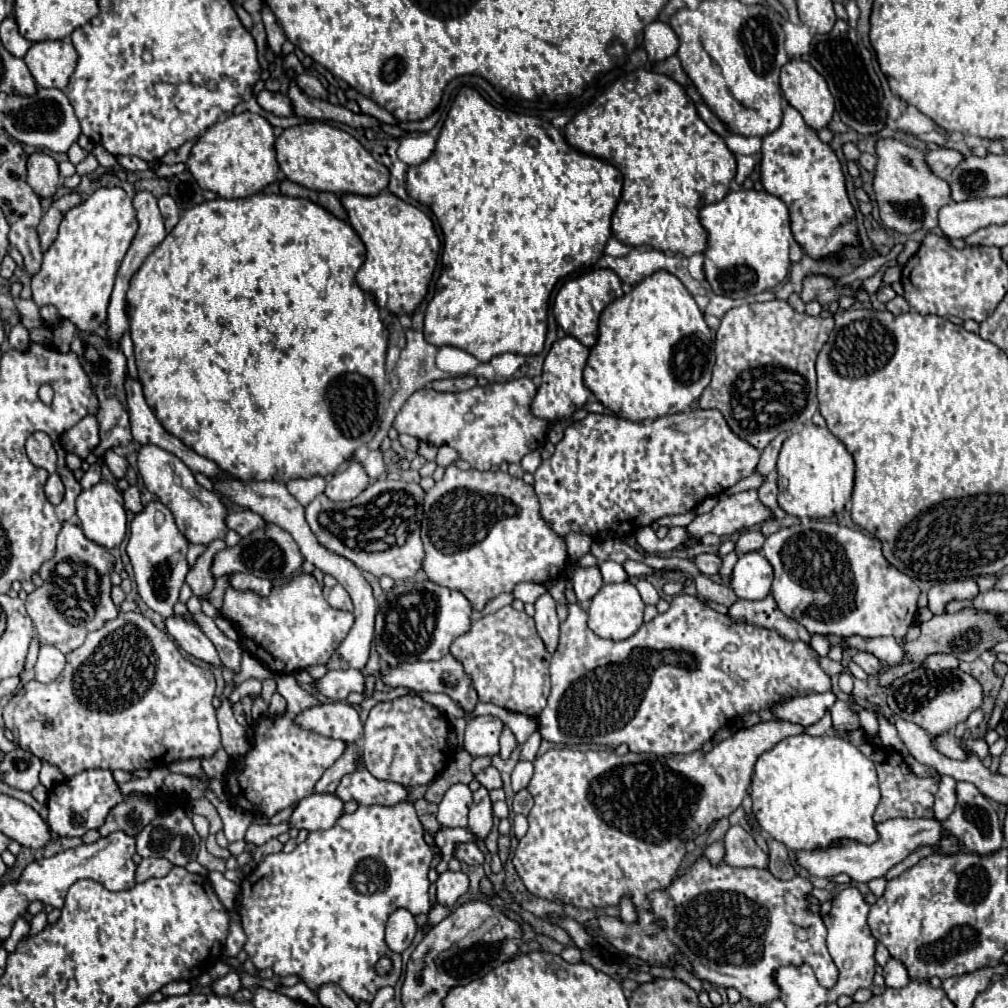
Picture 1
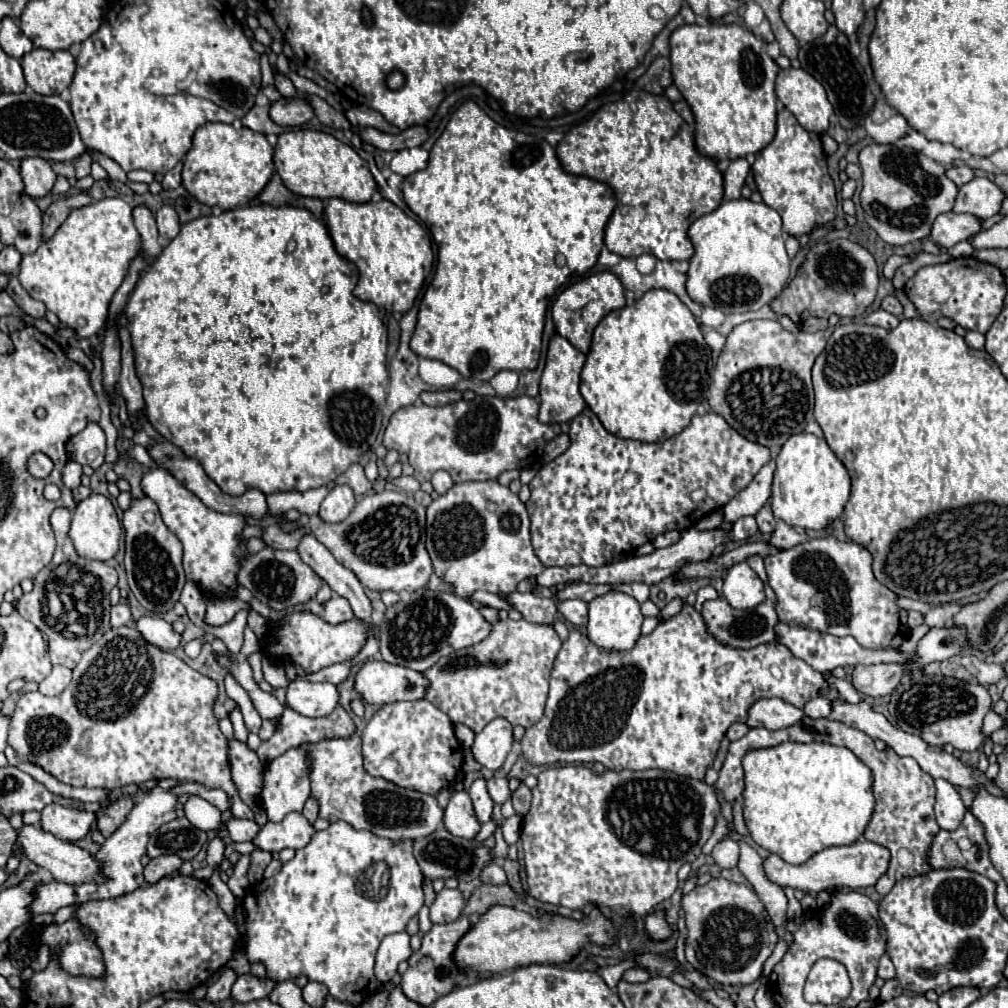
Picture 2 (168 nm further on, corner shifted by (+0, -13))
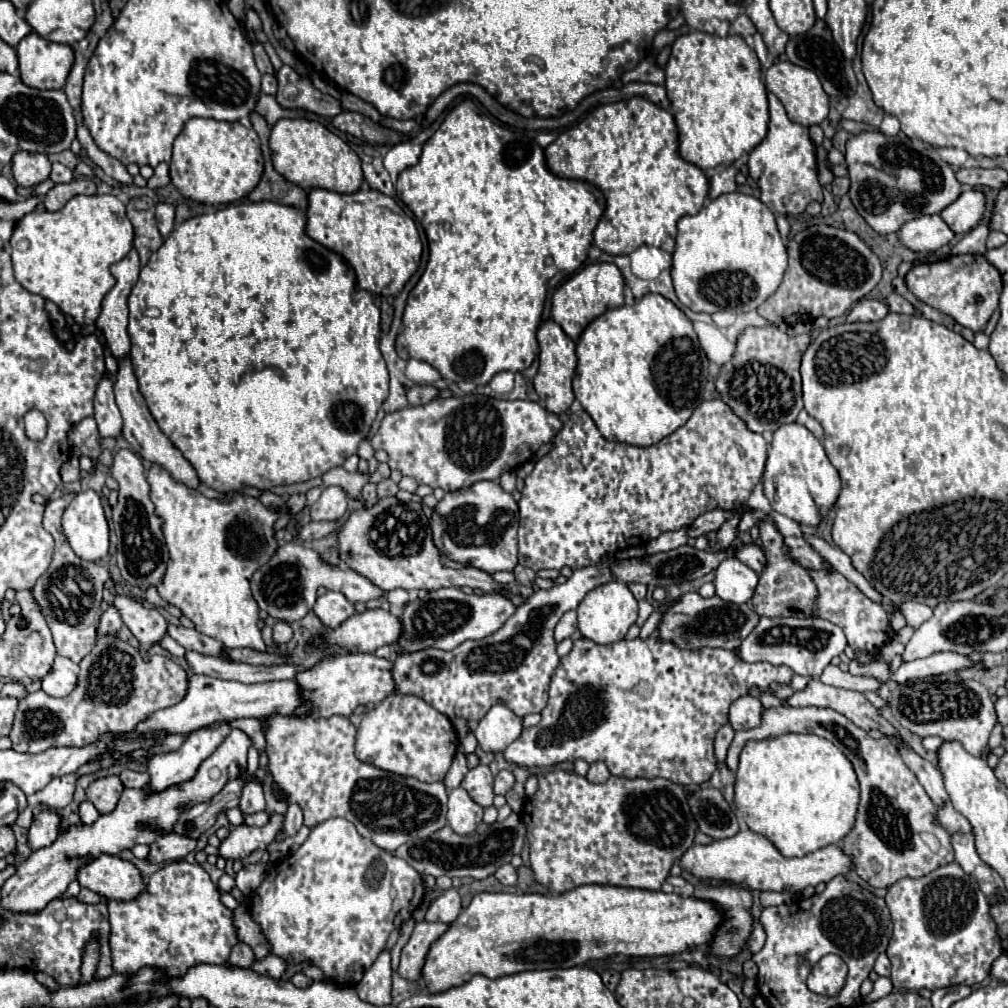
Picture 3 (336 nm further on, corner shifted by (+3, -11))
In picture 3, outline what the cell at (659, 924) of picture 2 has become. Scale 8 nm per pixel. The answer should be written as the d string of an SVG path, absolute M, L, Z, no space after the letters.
M580 885L556 897L542 893L478 893L470 905L462 909L456 921L448 925L446 933L430 945L422 967L422 979L430 993L440 993L470 981L470 977L476 973L496 979L530 969L568 969L584 965L592 959L608 959L612 955L676 955L696 945L710 943L722 921L724 913L712 901L632 887Z

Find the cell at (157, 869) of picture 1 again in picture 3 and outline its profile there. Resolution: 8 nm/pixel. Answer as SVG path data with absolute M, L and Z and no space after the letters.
M166 833L166 835L160 835L150 845L148 861L152 861L152 863L178 861L178 859L184 859L194 849L196 849L196 841L194 839L178 837L178 833Z

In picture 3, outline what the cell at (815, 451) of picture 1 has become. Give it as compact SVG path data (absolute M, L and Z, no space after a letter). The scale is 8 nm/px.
M798 423L780 425L774 431L762 483L764 495L772 509L800 525L818 525L822 517L832 509L840 493L838 471L828 461L822 443L804 425Z

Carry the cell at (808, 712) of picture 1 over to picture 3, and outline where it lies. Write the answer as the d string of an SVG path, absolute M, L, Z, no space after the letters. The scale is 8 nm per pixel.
M746 695L746 697L740 697L736 699L732 705L730 705L730 713L728 713L728 723L732 725L734 731L740 731L740 729L752 729L752 727L758 727L760 725L760 715L762 715L762 703L752 697L752 695Z

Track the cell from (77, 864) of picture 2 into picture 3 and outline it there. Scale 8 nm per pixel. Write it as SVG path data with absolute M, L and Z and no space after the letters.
M100 855L90 861L78 871L76 879L100 897L118 901L132 901L146 889L142 873L130 861L114 855Z

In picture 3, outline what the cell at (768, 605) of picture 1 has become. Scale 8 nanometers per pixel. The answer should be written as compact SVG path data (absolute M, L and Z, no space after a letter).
M690 591L678 597L676 603L672 603L658 623L658 639L678 645L680 649L700 649L700 647L722 647L722 649L736 649L742 639L750 635L750 631L758 625L758 615L750 611L750 603L734 605L728 601L722 601L720 597L704 599L698 593Z

